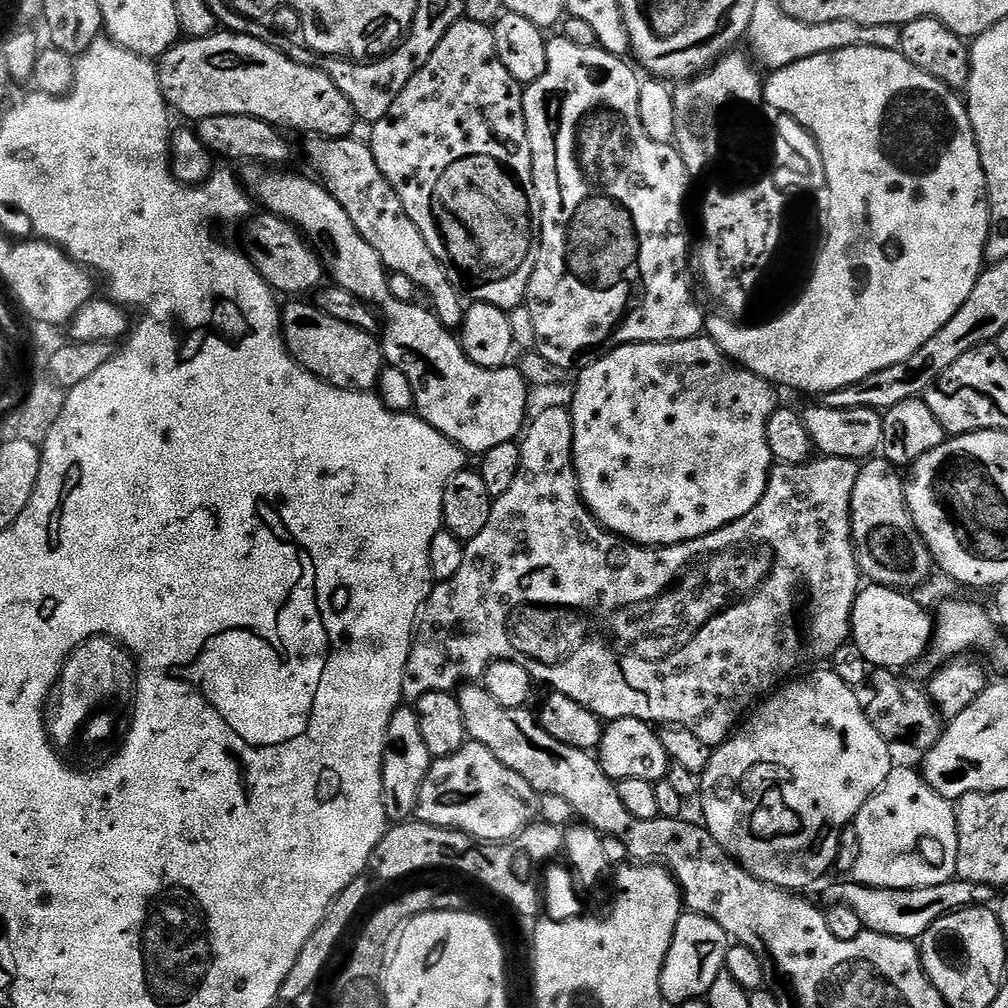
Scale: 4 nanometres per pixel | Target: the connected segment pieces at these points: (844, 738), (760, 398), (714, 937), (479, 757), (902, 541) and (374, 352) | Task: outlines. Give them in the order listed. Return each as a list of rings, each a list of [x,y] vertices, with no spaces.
[[[820,666],[817,672],[812,672],[809,676],[804,676],[801,680],[786,685],[780,693],[777,691],[775,694],[769,695],[765,699],[769,700],[764,705],[761,703],[743,721],[739,731],[729,736],[713,751],[710,766],[706,766],[703,776],[700,777],[698,801],[700,800],[700,808],[704,811],[703,827],[707,828],[709,834],[718,842],[718,846],[722,846],[722,850],[726,850],[728,855],[737,860],[754,878],[767,884],[773,884],[776,888],[804,890],[800,888],[810,887],[815,880],[820,880],[828,871],[830,873],[833,871],[842,830],[855,821],[856,815],[860,813],[864,803],[875,792],[880,791],[894,767],[892,752],[888,749],[891,748],[889,741],[884,740],[882,734],[878,734],[878,730],[874,730],[874,726],[870,726],[870,718],[862,700],[856,697],[855,690],[838,673],[831,672],[830,669],[824,667],[828,666]]]
[[[704,334],[695,336],[693,340],[674,340],[670,344],[621,344],[601,356],[604,356],[601,360],[593,359],[579,369],[580,377],[576,380],[570,403],[576,481],[580,487],[580,496],[584,505],[592,511],[592,517],[602,527],[624,536],[631,544],[643,544],[645,548],[668,548],[671,544],[681,544],[702,538],[714,530],[722,530],[722,526],[750,514],[750,510],[758,506],[768,485],[768,475],[774,467],[770,442],[766,438],[766,426],[778,407],[774,385],[729,360],[723,350]]]
[[[685,911],[678,918],[666,962],[662,966],[660,989],[669,1005],[682,1006],[688,1000],[707,997],[714,978],[724,971],[724,959],[730,947],[730,937],[724,933],[722,926],[697,912]]]
[[[469,742],[454,754],[433,759],[426,782],[422,782],[422,790],[418,794],[415,819],[439,828],[454,828],[457,832],[470,834],[475,840],[503,842],[513,840],[526,826],[536,823],[540,815],[540,796],[534,786],[530,786],[522,774],[514,774],[510,766],[502,766],[486,746]]]
[[[883,458],[869,459],[861,467],[850,502],[852,545],[861,573],[871,583],[885,584],[887,588],[916,590],[912,588],[931,578],[934,561],[908,509],[904,497],[905,477],[896,472],[899,472],[897,465]]]
[[[285,303],[282,308],[284,341],[288,344],[288,353],[304,369],[335,388],[351,392],[372,392],[379,385],[386,361],[381,341],[373,333],[330,318],[330,314],[317,308],[315,303],[288,303],[292,304]]]

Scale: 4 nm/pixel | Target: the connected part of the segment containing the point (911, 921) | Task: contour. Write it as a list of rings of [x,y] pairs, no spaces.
[[[955,878],[938,886],[921,888],[871,888],[865,884],[847,883],[833,886],[831,899],[835,903],[854,910],[867,931],[913,942],[919,941],[926,930],[930,930],[930,926],[938,922],[938,918],[951,912],[961,912],[963,908],[991,905],[994,896],[994,889],[988,884],[971,884]]]

